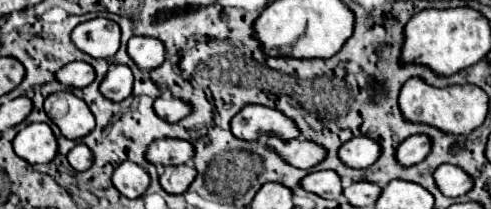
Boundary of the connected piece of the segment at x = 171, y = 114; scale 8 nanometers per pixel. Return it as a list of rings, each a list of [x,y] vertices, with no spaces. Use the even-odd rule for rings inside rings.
[[[163,93],[155,103],[153,103],[153,111],[157,113],[157,117],[161,117],[167,123],[177,123],[179,119],[183,119],[185,115],[189,115],[191,107],[187,103],[181,103],[181,99],[173,99],[173,95]]]

